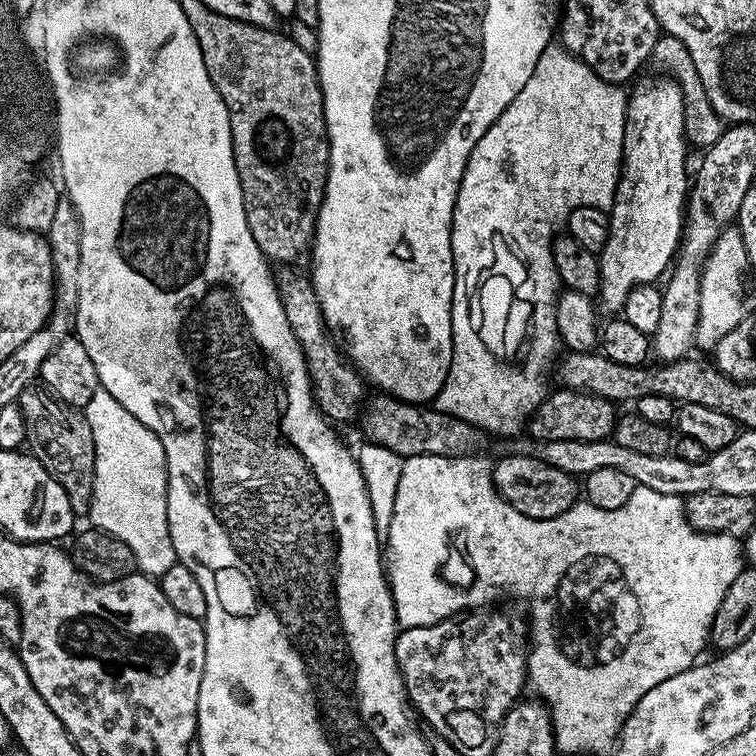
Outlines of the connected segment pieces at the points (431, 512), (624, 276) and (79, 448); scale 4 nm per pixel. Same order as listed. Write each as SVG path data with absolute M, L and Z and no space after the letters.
M484 454L474 456L410 456L403 461L401 478L398 481L398 490L395 495L393 517L390 519L389 536L386 541L387 559L391 565L393 562L395 575L424 574L424 576L432 578L434 572L438 574L438 572L442 572L442 567L446 568L442 558L448 556L450 548L442 548L440 556L436 558L436 542L438 542L436 534L426 534L424 526L422 526L422 534L410 534L412 532L410 524L434 524L436 528L440 528L440 524L446 524L444 526L446 530L466 526L464 532L468 534L468 548L470 548L470 552L474 550L474 556L492 556L492 560L504 560L508 564L508 568L510 566L528 568L528 564L532 564L532 568L528 568L528 578L532 576L532 572L538 572L540 564L560 564L560 574L554 574L552 586L550 586L550 580L546 574L544 576L544 592L543 594L536 592L536 601L531 605L532 640L530 636L527 679L530 681L531 687L532 684L536 687L537 693L535 692L535 695L547 704L548 711L552 714L552 733L556 735L556 746L561 753L611 753L619 737L620 728L624 725L624 719L634 710L634 706L642 698L642 694L646 694L646 690L654 690L654 686L658 686L658 682L666 682L666 678L674 678L674 674L682 674L682 670L691 668L701 659L700 651L703 650L704 643L707 645L710 640L714 614L718 612L718 606L722 604L726 590L730 590L730 582L734 582L734 578L742 571L741 541L735 536L729 536L726 532L697 532L696 529L688 525L688 519L684 516L684 500L681 497L658 494L658 490L638 486L634 490L634 494L630 494L626 506L618 506L618 510L601 510L601 512L596 512L596 520L588 520L588 524L596 524L596 560L592 560L592 568L588 568L588 532L584 532L584 540L580 540L580 544L584 544L584 548L580 548L580 569L574 570L571 566L564 568L564 556L556 556L556 552L548 552L548 532L552 532L552 540L556 540L556 532L560 532L560 528L556 528L556 524L560 524L560 520L564 520L564 513L549 520L535 520L518 510L514 510L514 506L510 506L510 502L506 502L506 498L500 496L500 491L492 483L493 461L487 460L486 457L487 455Z
M655 75L649 80L635 81L636 89L630 92L624 109L624 156L620 159L620 181L616 184L616 203L612 205L608 217L606 246L598 253L598 304L603 311L605 308L608 314L616 314L623 309L626 294L630 294L634 285L659 281L659 276L663 277L669 271L680 247L682 229L686 223L685 204L690 191L690 148L684 138L682 90L676 85L676 81L667 75Z
M36 382L22 390L18 403L22 418L26 418L27 451L44 467L46 474L66 490L66 498L70 498L70 506L77 517L87 517L94 490L94 434L83 411L57 400Z

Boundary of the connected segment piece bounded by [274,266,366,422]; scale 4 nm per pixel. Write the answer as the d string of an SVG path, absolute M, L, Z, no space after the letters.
M277 267L274 279L276 289L280 292L280 301L286 310L286 322L290 322L290 330L294 330L294 338L304 352L304 361L308 367L308 377L312 379L312 390L316 402L329 421L352 420L360 408L360 403L364 400L366 381L346 359L333 333L325 324L320 303L316 298L316 291L312 289L311 279L304 277L303 280L292 272L295 271L291 267Z

